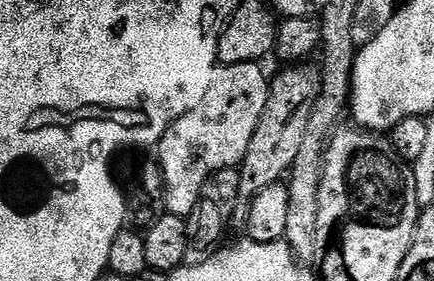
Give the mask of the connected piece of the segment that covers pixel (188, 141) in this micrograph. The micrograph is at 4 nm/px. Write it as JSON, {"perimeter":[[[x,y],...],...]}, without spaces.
{"perimeter":[[[257,62],[216,65],[215,75],[201,104],[185,112],[185,116],[165,132],[159,141],[157,154],[158,169],[163,176],[166,213],[190,219],[191,213],[196,213],[204,184],[219,170],[238,167],[243,161],[267,103],[269,78],[263,75],[263,68]]]}

